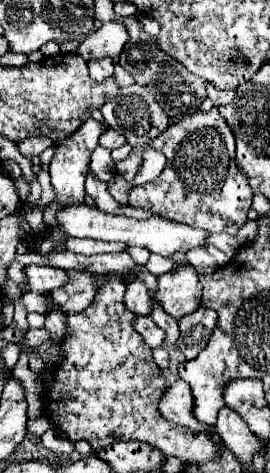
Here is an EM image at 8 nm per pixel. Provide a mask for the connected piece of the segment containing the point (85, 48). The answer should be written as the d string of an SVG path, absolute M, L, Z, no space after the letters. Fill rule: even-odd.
M110 21L110 23L104 23L96 33L86 37L80 43L78 53L86 61L102 59L102 57L116 57L122 53L126 41L128 41L126 27L118 21Z

